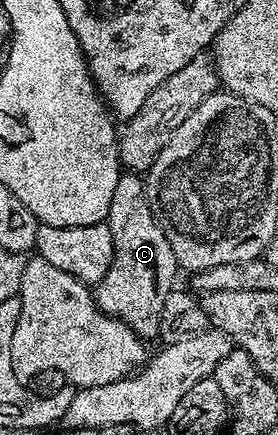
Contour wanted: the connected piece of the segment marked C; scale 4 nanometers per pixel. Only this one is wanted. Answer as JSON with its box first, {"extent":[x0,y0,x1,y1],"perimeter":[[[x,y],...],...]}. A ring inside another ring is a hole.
{"extent":[94,173,177,339],"perimeter":[[[120,173],[106,223],[113,232],[115,255],[113,264],[109,264],[109,272],[105,272],[103,279],[94,287],[95,305],[103,314],[110,314],[125,323],[140,338],[158,339],[161,308],[165,304],[165,296],[169,296],[176,285],[177,263],[173,248],[169,248],[169,240],[165,240],[165,232],[161,232],[149,208],[147,187],[138,173]]]}

